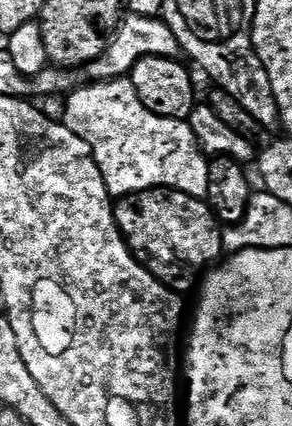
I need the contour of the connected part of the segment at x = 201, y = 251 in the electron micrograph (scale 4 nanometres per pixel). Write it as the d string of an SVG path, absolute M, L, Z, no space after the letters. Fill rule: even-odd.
M153 187L150 191L136 191L133 195L118 198L113 209L113 216L133 256L156 279L166 283L178 293L186 293L185 291L191 290L192 287L194 290L199 279L197 267L212 268L222 258L221 232L223 227L205 199L196 199L170 187Z

